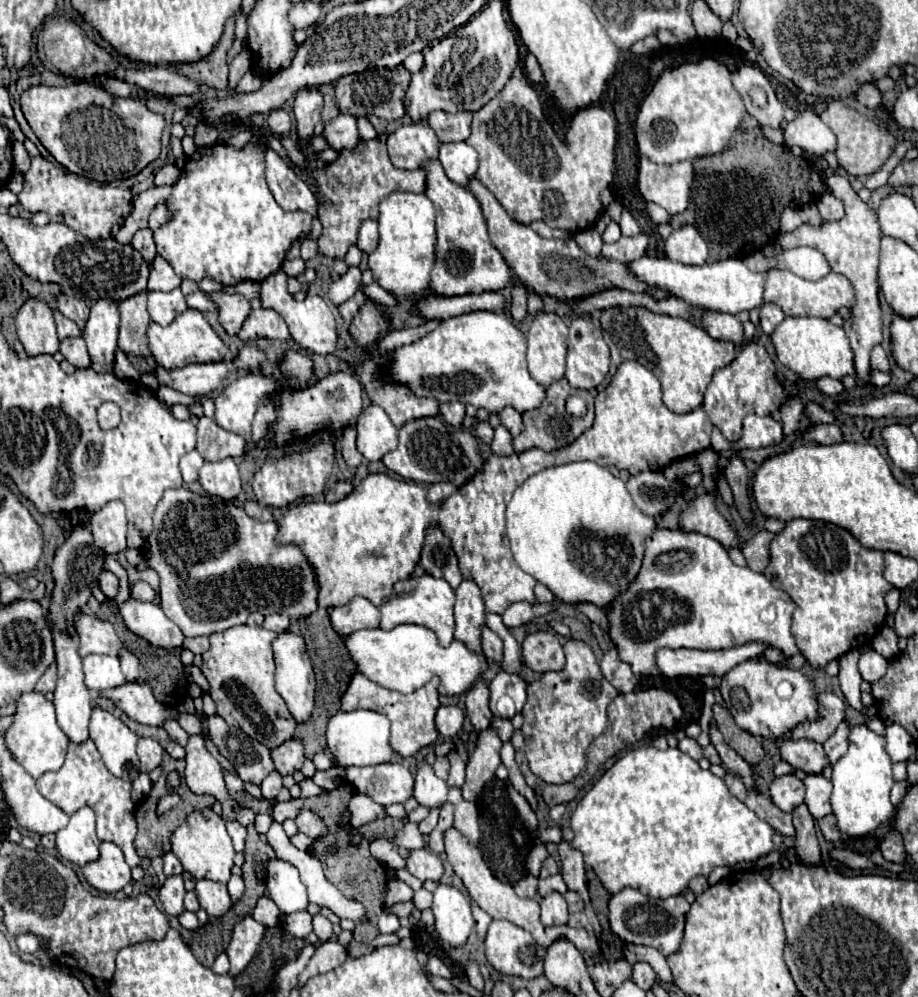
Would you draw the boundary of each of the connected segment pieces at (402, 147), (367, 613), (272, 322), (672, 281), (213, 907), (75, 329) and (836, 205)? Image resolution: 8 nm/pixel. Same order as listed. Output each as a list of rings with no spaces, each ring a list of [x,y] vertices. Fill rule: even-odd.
[[[424,122],[400,126],[388,136],[388,154],[396,168],[402,170],[420,170],[424,162],[436,160],[440,152],[440,138]]]
[[[356,596],[346,606],[330,608],[328,614],[330,614],[330,620],[332,620],[332,628],[340,636],[348,636],[348,634],[362,630],[362,628],[376,628],[378,622],[380,622],[378,608],[372,602],[368,602],[366,598],[360,598],[360,596]]]
[[[260,308],[260,310],[250,312],[248,320],[244,322],[244,328],[238,332],[238,338],[244,342],[258,340],[258,338],[288,340],[290,332],[282,314],[270,308]]]
[[[642,256],[640,260],[630,262],[630,268],[634,276],[640,276],[642,280],[648,280],[648,284],[656,284],[658,288],[668,288],[668,292],[692,306],[710,308],[726,314],[738,314],[742,310],[752,310],[762,304],[764,274],[750,272],[738,258],[728,258],[704,266],[686,266],[668,258]]]
[[[198,880],[196,894],[200,900],[200,908],[204,908],[210,918],[220,918],[232,906],[232,900],[230,900],[230,894],[224,882]]]
[[[54,310],[54,318],[56,318],[58,338],[60,338],[60,340],[64,340],[64,338],[68,338],[68,336],[82,336],[82,328],[80,328],[74,320],[62,316],[62,314],[56,312],[56,310]]]
[[[826,192],[826,194],[820,196],[818,210],[820,210],[820,216],[826,222],[834,222],[834,220],[840,220],[844,216],[844,204],[842,204],[842,200],[836,198],[836,196],[832,196],[832,192]]]

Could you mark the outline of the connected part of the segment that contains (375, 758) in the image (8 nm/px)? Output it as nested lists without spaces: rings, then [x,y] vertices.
[[[368,710],[338,712],[328,722],[326,738],[328,738],[328,748],[334,754],[338,766],[344,766],[344,768],[348,768],[348,766],[358,766],[358,768],[376,766],[376,764],[388,762],[392,756],[392,748],[388,742],[390,724],[388,724],[388,718],[378,712],[368,712]]]

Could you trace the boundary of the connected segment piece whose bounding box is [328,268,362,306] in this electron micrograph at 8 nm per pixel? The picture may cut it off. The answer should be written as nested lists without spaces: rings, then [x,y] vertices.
[[[350,268],[350,270],[348,270],[340,280],[336,280],[334,286],[330,288],[330,292],[328,292],[330,302],[332,302],[334,306],[340,306],[340,304],[344,304],[348,298],[352,298],[354,292],[358,290],[358,286],[360,286],[360,278],[362,278],[360,268]]]

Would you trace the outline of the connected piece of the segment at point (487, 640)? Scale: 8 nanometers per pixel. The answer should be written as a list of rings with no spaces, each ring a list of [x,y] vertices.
[[[484,628],[482,632],[482,650],[490,662],[496,662],[496,664],[502,662],[502,650],[504,650],[502,640],[488,628]]]

